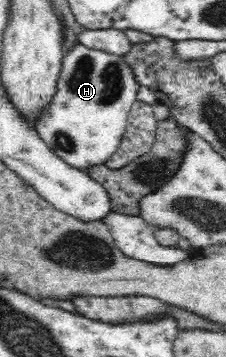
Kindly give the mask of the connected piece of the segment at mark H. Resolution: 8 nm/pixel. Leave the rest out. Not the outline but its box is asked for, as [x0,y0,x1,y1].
[32,43,139,170]

